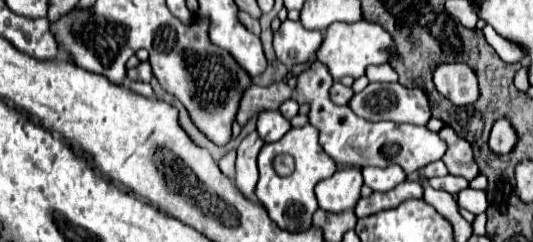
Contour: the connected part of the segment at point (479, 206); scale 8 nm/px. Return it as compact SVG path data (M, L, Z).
M465 188L465 190L461 190L461 194L457 194L457 204L459 204L459 208L465 208L465 210L469 210L473 214L481 214L487 208L485 190Z

